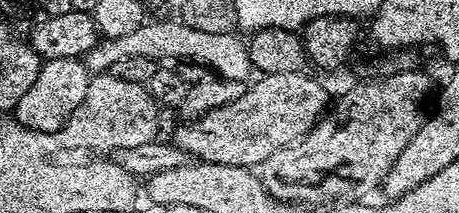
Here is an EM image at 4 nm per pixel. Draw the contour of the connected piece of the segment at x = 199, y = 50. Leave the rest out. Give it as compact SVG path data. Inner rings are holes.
M174 18L170 22L145 21L135 32L117 38L101 37L88 52L83 54L82 61L90 75L107 74L117 60L127 58L160 58L156 60L172 60L168 58L195 58L195 60L214 70L217 75L228 79L245 81L252 65L249 60L248 46L245 39L236 32L216 34L216 32L203 32L188 26L181 19Z

